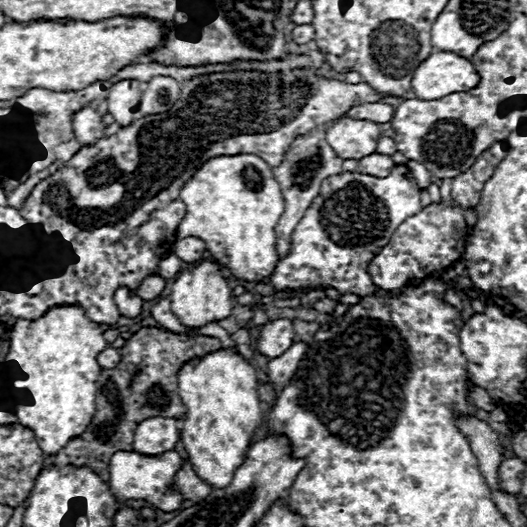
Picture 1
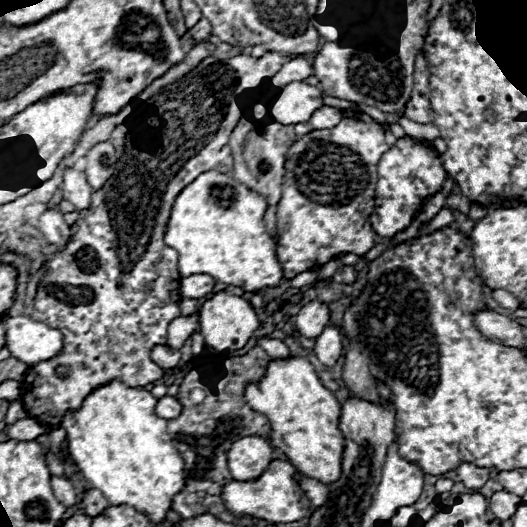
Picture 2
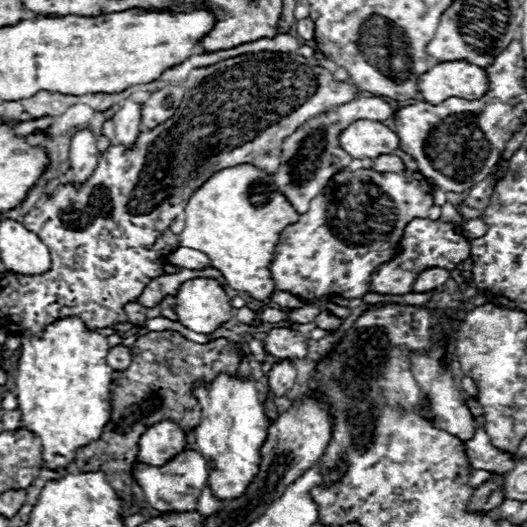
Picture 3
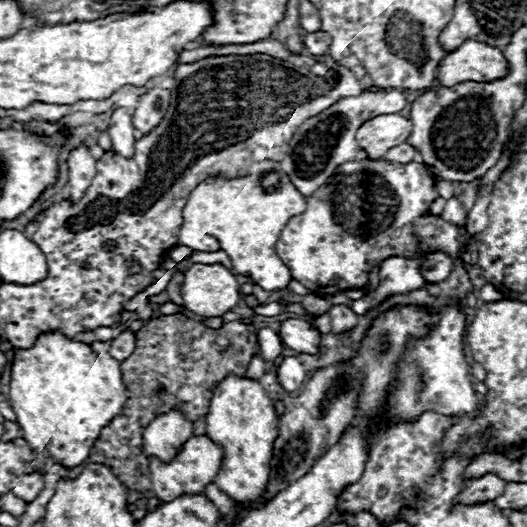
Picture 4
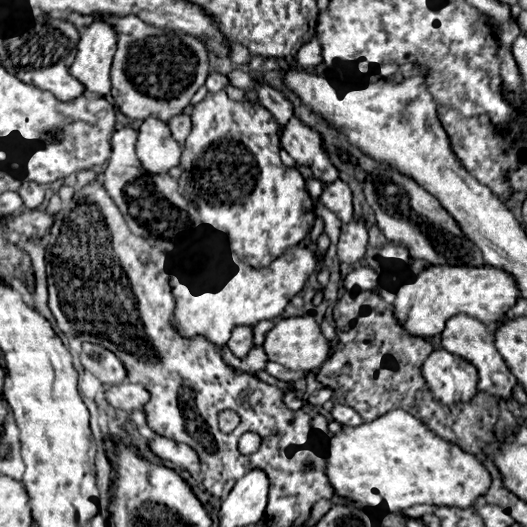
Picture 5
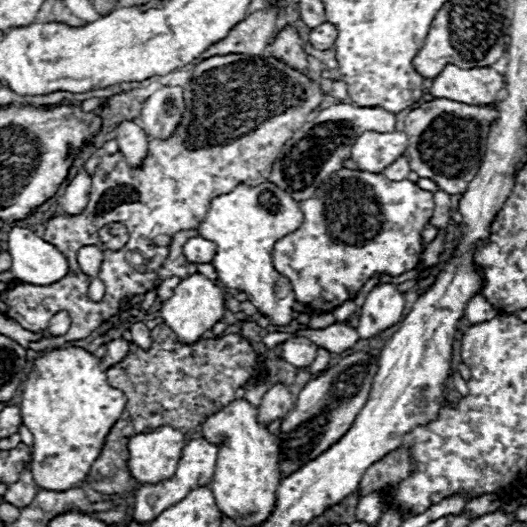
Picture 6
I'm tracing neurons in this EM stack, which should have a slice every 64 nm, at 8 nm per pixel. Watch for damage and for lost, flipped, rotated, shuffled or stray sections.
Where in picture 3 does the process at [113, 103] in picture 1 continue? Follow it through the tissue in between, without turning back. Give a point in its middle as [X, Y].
[129, 118]

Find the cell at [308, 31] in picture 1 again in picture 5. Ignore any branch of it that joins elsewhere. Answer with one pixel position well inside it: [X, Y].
[33, 194]

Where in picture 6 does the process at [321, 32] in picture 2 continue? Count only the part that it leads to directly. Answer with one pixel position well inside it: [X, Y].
[470, 86]

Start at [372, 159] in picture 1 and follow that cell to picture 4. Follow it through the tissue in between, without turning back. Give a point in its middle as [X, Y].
[404, 154]

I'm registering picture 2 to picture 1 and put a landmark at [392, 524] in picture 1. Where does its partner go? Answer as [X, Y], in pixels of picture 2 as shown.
[490, 444]

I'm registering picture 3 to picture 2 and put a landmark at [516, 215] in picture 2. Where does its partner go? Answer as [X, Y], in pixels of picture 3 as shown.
[512, 317]

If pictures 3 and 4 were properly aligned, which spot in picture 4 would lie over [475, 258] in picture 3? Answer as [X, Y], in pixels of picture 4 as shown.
[482, 250]

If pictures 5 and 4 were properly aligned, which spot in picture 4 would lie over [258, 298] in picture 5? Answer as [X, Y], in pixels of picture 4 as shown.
[248, 252]

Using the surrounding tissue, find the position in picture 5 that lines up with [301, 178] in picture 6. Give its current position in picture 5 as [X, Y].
[180, 225]

